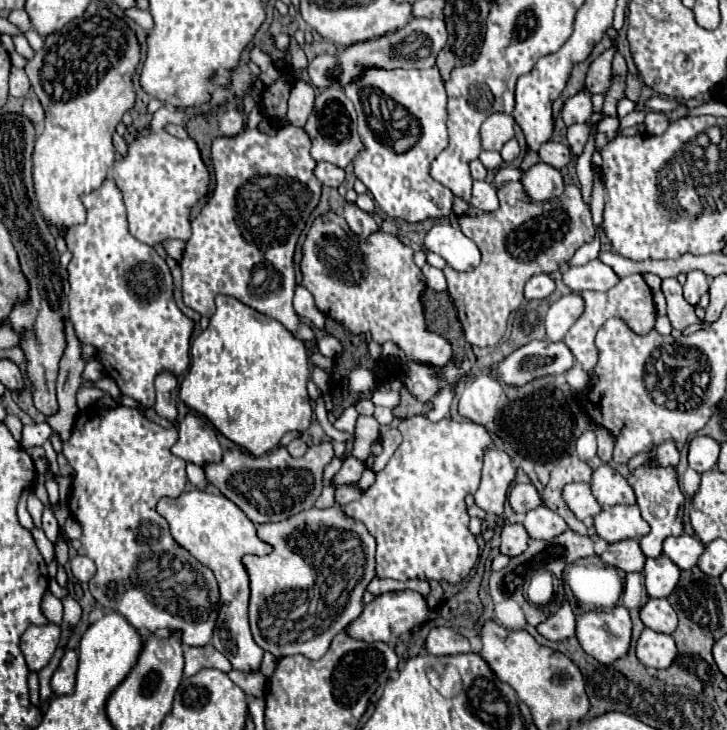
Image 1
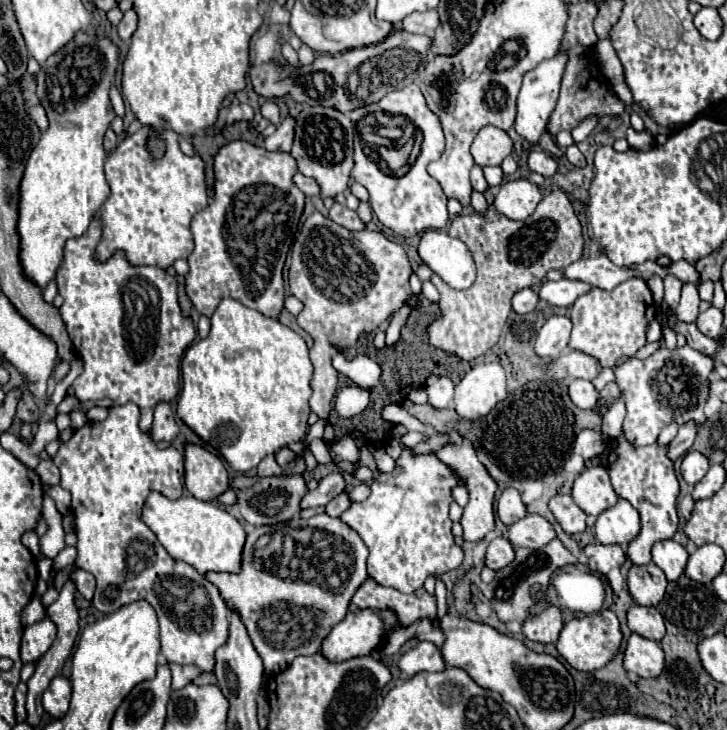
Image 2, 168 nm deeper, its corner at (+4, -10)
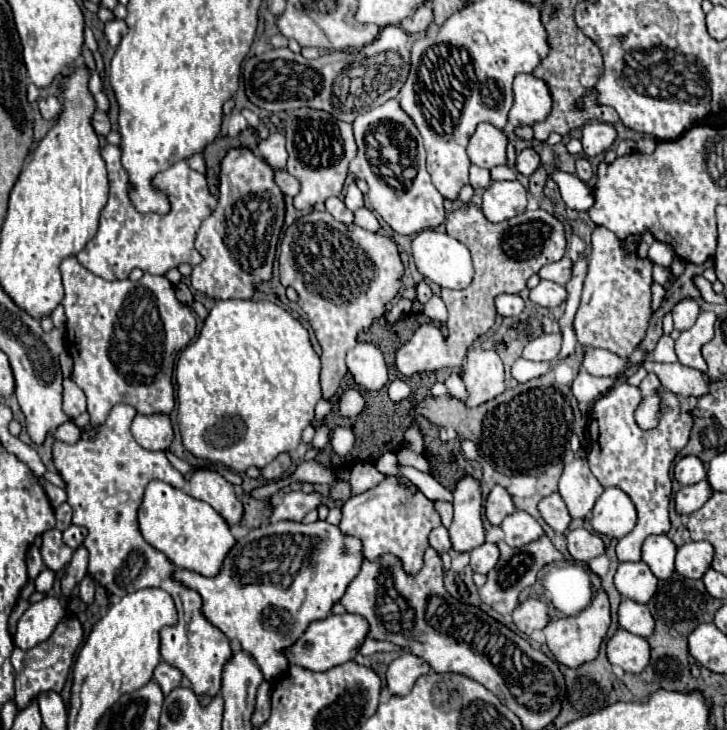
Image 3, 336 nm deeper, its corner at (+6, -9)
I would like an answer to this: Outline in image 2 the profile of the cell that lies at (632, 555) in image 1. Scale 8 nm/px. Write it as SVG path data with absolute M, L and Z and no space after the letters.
M598 541L586 545L582 551L588 557L588 567L602 575L606 575L614 567L620 567L626 557L626 553L618 545L602 545Z

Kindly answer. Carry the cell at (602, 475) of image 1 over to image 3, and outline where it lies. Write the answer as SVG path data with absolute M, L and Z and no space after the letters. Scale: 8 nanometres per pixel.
M576 458L566 464L564 474L560 478L560 496L564 498L572 518L584 518L592 512L596 500L604 492L602 484L594 478L584 458Z

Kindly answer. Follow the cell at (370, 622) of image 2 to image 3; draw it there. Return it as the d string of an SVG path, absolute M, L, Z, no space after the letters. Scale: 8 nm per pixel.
M330 614L328 618L324 620L318 620L318 622L312 622L306 630L306 634L288 650L288 658L292 664L298 664L298 666L304 666L308 670L314 670L314 672L326 672L338 664L344 664L348 660L352 660L362 642L366 640L368 636L368 630L370 630L370 624L366 622L366 618L358 616L358 614Z

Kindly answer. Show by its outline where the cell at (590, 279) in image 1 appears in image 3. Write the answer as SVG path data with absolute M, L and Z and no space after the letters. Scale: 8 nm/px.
M542 280L536 288L530 290L530 300L538 306L546 306L546 308L556 308L566 300L568 292L564 286L550 282L550 280Z

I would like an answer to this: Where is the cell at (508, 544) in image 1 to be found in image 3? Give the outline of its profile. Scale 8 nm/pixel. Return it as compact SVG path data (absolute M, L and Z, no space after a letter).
M484 542L482 546L478 546L470 552L470 566L474 572L488 574L496 566L498 558L500 558L498 546L492 542Z

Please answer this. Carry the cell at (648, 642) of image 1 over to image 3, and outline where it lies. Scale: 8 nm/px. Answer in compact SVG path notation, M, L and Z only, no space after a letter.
M618 630L606 646L608 660L624 672L640 674L650 664L650 644L646 638L628 630Z

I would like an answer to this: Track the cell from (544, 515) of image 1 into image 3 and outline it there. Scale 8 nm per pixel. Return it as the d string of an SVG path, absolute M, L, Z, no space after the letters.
M516 510L514 514L506 516L500 528L504 532L504 542L508 546L516 546L516 548L536 542L544 534L544 530L536 522L536 518L532 518L528 512L522 512L522 510Z

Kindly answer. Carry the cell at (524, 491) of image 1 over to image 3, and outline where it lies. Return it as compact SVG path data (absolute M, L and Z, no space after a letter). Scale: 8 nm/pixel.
M494 486L492 492L486 498L486 516L488 516L488 520L494 526L500 526L502 520L512 512L516 512L516 506L514 506L512 496L508 494L508 490L502 488L502 486Z

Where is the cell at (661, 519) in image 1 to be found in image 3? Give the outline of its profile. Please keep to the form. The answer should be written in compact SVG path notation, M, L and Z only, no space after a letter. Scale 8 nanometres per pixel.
M618 384L616 388L608 390L602 398L596 400L588 436L590 436L590 452L588 464L592 474L600 480L604 488L614 486L626 492L632 504L638 510L636 528L618 540L616 556L620 562L640 562L642 560L642 542L646 536L652 534L668 534L670 530L670 494L672 494L672 480L670 480L670 466L676 454L686 446L688 434L692 428L692 416L682 414L678 408L676 394L662 392L662 418L654 430L640 430L634 422L634 410L640 402L640 390L628 384Z

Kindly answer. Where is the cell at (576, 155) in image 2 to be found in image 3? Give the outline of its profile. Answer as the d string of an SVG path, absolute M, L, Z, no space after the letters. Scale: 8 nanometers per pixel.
M578 156L578 158L576 158L576 176L578 176L582 182L592 180L592 176L594 176L590 162L588 162L584 156Z

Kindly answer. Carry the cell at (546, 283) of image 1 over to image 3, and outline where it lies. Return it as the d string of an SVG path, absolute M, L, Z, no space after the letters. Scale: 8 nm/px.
M500 294L496 298L496 310L500 316L518 316L524 310L524 300L518 294Z

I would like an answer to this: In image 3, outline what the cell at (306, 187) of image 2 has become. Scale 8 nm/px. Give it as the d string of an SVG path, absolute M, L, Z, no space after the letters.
M278 170L274 180L278 182L278 186L284 190L284 194L286 194L288 198L294 198L294 196L298 194L298 190L300 190L300 182L294 180L294 176L290 176L286 170Z

